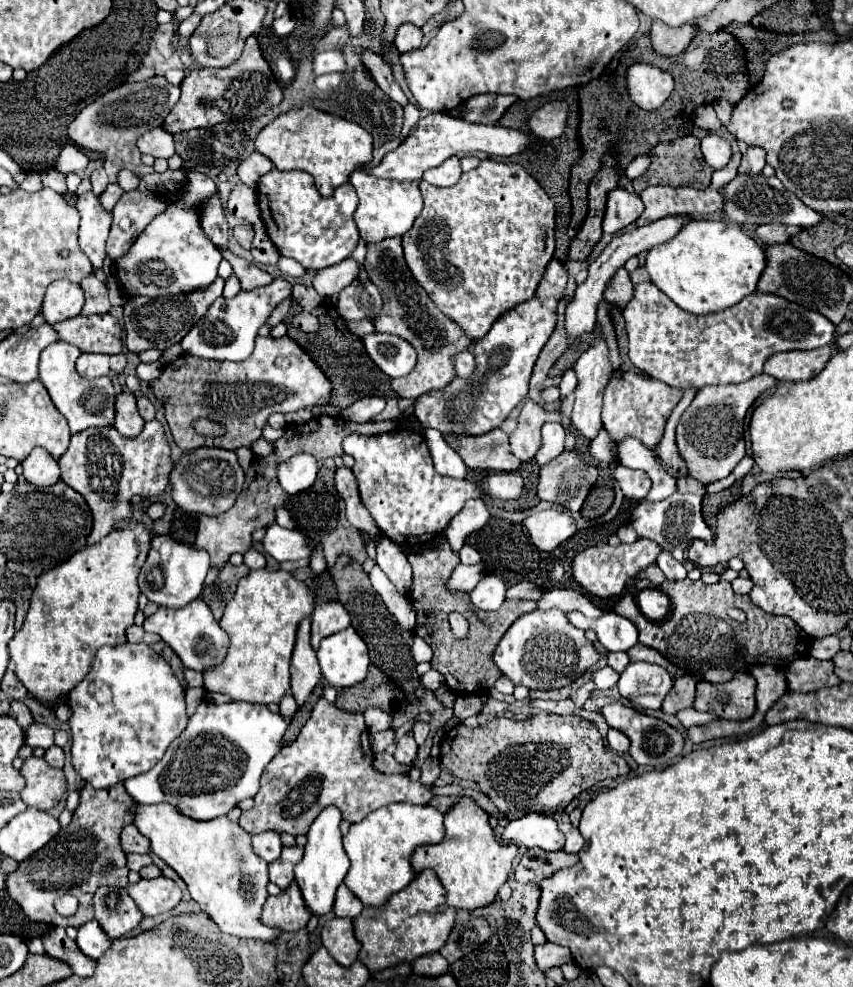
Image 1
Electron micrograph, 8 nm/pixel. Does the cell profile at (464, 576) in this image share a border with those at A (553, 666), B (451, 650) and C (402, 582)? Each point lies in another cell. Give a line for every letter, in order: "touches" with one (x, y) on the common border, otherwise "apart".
A: apart
B: touches (449, 578)
C: apart

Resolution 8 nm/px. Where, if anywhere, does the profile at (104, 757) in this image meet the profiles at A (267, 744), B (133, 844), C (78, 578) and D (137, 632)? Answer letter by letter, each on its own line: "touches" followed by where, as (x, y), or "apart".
A: touches (162, 755)
B: apart
C: touches (92, 663)
D: touches (139, 642)

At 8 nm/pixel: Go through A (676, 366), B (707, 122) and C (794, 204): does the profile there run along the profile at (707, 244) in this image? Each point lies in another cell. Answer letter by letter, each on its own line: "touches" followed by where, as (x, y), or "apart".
A: touches (693, 312)
B: apart
C: touches (733, 223)

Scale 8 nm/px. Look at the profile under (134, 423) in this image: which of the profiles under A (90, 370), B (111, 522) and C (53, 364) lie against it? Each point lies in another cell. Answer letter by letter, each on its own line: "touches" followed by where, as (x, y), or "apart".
A: apart
B: touches (125, 436)
C: touches (115, 407)

